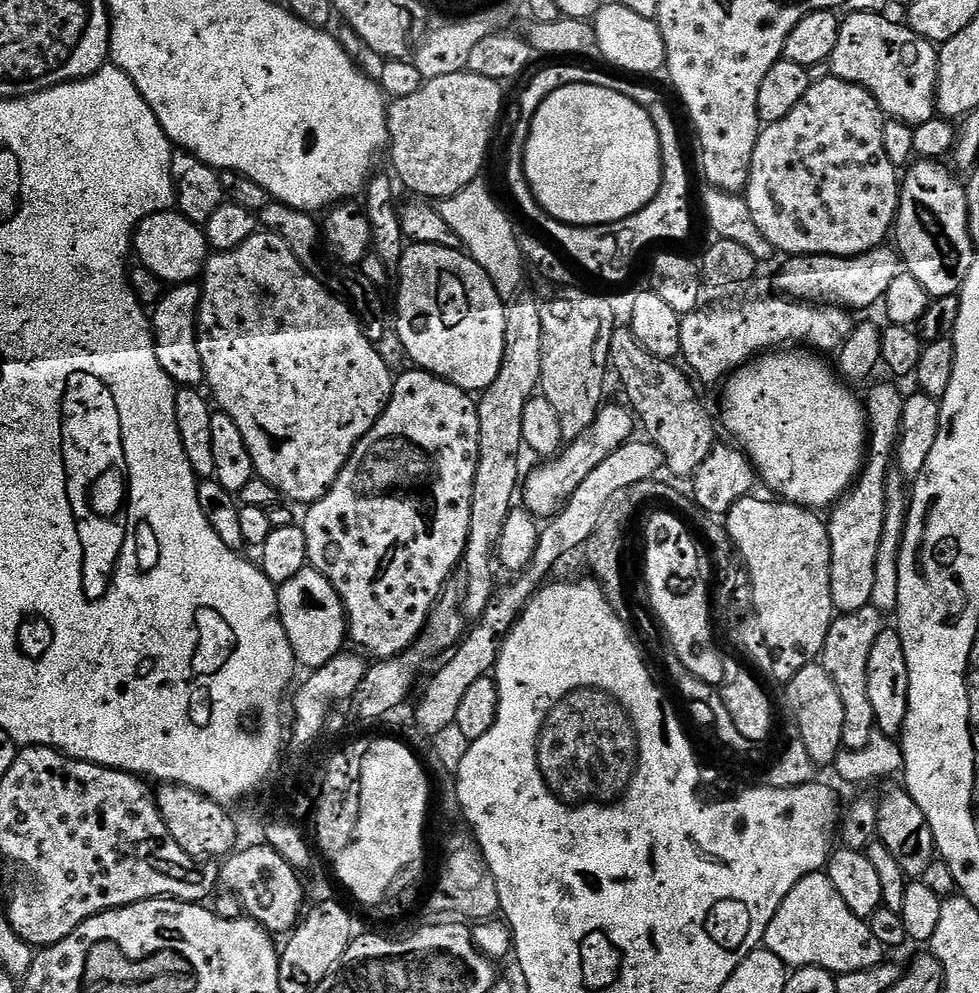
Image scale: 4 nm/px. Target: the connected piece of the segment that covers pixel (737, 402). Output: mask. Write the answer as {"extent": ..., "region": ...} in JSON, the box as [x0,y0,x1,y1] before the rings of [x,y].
{"extent":[720,350,870,510],"region":[[[773,350],[767,354],[761,354],[755,360],[747,363],[738,371],[732,373],[723,381],[724,397],[720,400],[720,420],[724,423],[724,428],[733,436],[735,443],[739,445],[745,456],[752,461],[755,471],[773,488],[775,495],[781,501],[789,504],[796,504],[800,508],[809,510],[831,509],[836,501],[848,491],[856,482],[856,477],[864,468],[866,453],[870,443],[868,434],[868,414],[866,404],[851,392],[849,385],[838,375],[837,369],[827,364],[827,359],[821,358],[812,350]]]}

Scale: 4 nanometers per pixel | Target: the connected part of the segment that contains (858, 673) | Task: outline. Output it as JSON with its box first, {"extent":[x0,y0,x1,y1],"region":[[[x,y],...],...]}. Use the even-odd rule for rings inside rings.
{"extent":[822,606,886,752],"region":[[[869,606],[837,615],[826,634],[822,663],[830,678],[834,678],[834,686],[838,686],[838,694],[842,697],[842,710],[846,710],[846,722],[842,726],[842,745],[851,752],[862,750],[870,741],[872,732],[877,731],[874,706],[870,706],[868,667],[870,649],[874,647],[874,641],[885,626],[886,620],[882,613]]]}

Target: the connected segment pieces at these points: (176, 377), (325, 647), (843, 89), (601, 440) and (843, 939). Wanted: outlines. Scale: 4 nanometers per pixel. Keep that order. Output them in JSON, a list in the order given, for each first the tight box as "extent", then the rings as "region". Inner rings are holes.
[{"extent":[150,284,205,388],"region":[[[177,284],[169,287],[150,312],[152,337],[156,339],[158,362],[162,362],[162,370],[170,374],[173,384],[185,388],[194,388],[205,383],[202,354],[198,354],[198,338],[196,337],[196,315],[200,313],[201,285]]]},{"extent":[278,566,349,670],"region":[[[309,566],[304,568],[290,582],[279,585],[278,603],[280,621],[286,630],[286,638],[290,642],[292,652],[296,656],[297,665],[311,670],[321,668],[330,658],[341,655],[345,651],[344,640],[349,639],[348,615],[344,612],[344,603],[334,590],[332,583]]]},{"extent":[746,74,902,256],"region":[[[831,74],[825,76],[825,80],[813,79],[806,94],[802,94],[802,102],[798,102],[798,106],[794,106],[794,110],[790,110],[790,114],[786,114],[786,118],[782,118],[782,122],[774,122],[761,127],[760,137],[754,146],[752,155],[746,189],[750,218],[754,218],[758,230],[762,230],[766,242],[770,242],[772,249],[777,253],[784,252],[783,254],[788,256],[861,256],[863,252],[881,247],[887,241],[884,240],[887,236],[889,239],[896,223],[896,212],[900,209],[902,180],[894,162],[890,162],[890,158],[886,158],[886,150],[882,147],[882,126],[886,117],[881,112],[878,102],[862,86],[839,80],[837,76]]]},{"extent":[522,403,638,518],"region":[[[605,403],[600,408],[593,424],[577,440],[571,441],[555,458],[541,463],[544,464],[541,468],[536,468],[529,476],[527,473],[523,477],[522,500],[524,496],[524,501],[522,504],[534,517],[552,518],[556,516],[579,484],[585,481],[586,476],[611,452],[618,450],[623,444],[633,439],[632,431],[637,431],[638,421],[631,407],[621,404]]]},{"extent":[763,871,886,974],"region":[[[823,871],[803,876],[794,890],[786,894],[766,930],[763,947],[778,954],[789,969],[824,968],[833,974],[869,968],[881,963],[886,954],[886,948],[871,933],[868,920],[856,916],[842,902],[842,894],[834,890]]]}]

